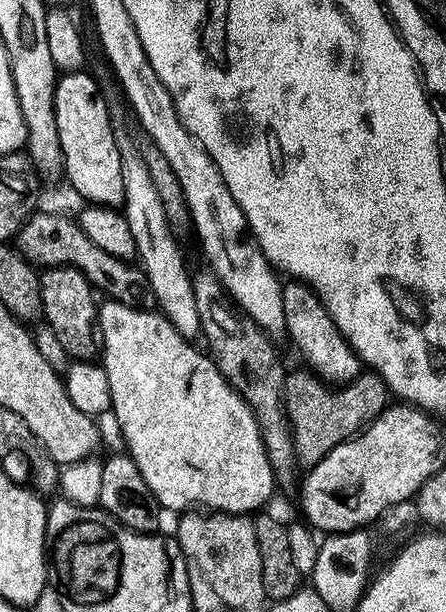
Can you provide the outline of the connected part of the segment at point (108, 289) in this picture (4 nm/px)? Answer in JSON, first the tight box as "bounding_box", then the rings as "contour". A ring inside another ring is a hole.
{"bounding_box":[19,212,143,300],"contour":[[[35,212],[23,224],[19,235],[19,249],[26,258],[42,267],[50,266],[74,266],[81,270],[83,276],[92,282],[94,287],[102,295],[113,300],[125,300],[130,296],[129,282],[142,281],[143,274],[140,269],[133,270],[133,262],[117,258],[111,252],[105,252],[87,236],[87,232],[81,227],[80,221],[71,219],[64,213]],[[21,242],[21,243],[20,243]],[[42,262],[42,263],[41,263]],[[102,290],[102,291],[101,291]]]}

